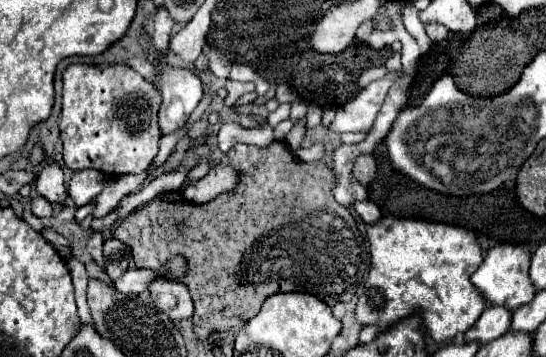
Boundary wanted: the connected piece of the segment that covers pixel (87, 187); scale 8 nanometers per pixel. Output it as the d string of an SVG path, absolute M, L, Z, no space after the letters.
M86 169L86 171L76 171L70 179L68 185L68 193L72 197L72 201L80 207L86 205L90 199L94 199L106 185L106 177L98 171Z

